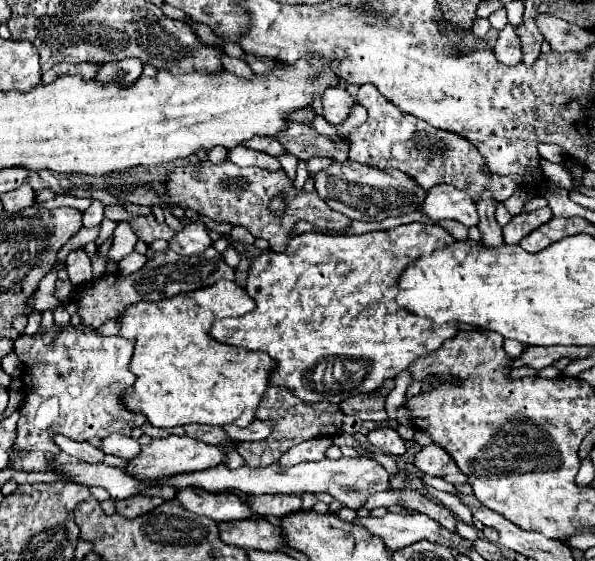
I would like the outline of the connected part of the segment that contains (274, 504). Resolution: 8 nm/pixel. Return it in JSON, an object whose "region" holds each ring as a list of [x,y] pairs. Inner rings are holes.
{"region":[[[266,494],[253,498],[251,508],[259,516],[285,516],[301,510],[301,498],[288,494]]]}

